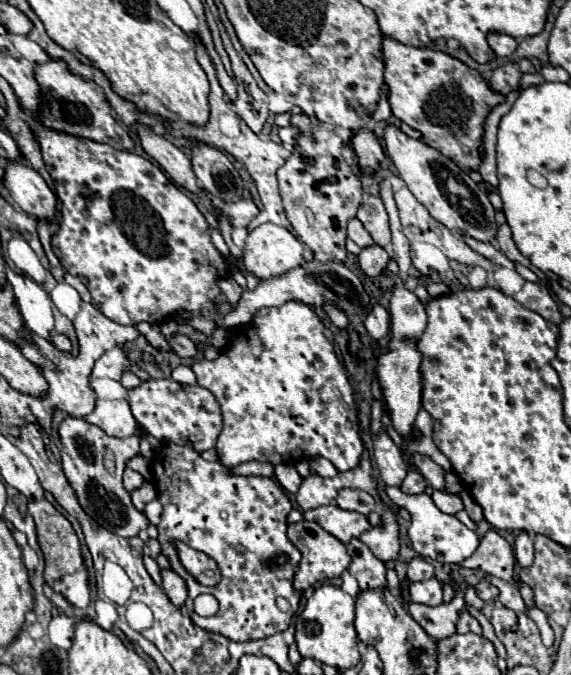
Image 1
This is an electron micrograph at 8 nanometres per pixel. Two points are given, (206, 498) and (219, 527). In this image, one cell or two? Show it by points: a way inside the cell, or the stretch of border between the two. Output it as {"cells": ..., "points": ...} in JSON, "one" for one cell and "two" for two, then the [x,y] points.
{"cells":"one","points":[[211,512]]}

